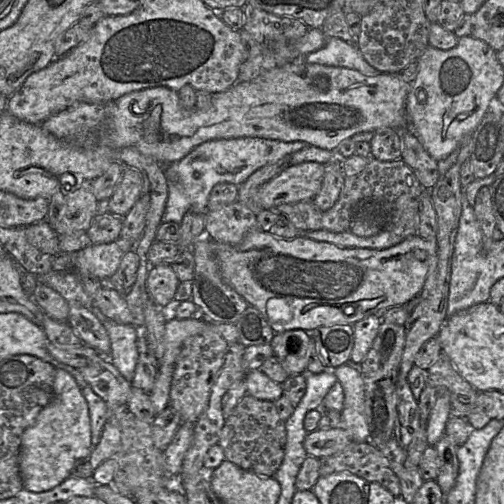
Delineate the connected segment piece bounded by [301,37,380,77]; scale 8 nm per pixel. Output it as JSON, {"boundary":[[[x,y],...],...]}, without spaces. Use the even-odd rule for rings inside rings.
{"boundary":[[[336,37],[328,38],[321,49],[304,56],[301,61],[310,64],[354,69],[369,77],[380,74],[364,59],[357,45]]]}

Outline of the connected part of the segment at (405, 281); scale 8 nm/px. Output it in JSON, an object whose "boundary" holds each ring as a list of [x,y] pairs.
{"boundary":[[[257,227],[250,230],[245,235],[243,240],[238,244],[231,245],[221,242],[214,242],[213,250],[224,281],[229,284],[239,295],[241,295],[249,305],[257,308],[262,313],[263,317],[275,333],[281,333],[294,329],[302,329],[312,333],[321,327],[336,324],[353,325],[357,321],[360,321],[369,315],[379,315],[382,311],[390,307],[405,305],[412,298],[419,295],[427,276],[435,269],[437,264],[436,241],[427,241],[421,238],[418,234],[405,238],[400,243],[387,249],[344,248],[331,243],[309,239],[305,237],[304,234],[291,239],[278,238]]]}

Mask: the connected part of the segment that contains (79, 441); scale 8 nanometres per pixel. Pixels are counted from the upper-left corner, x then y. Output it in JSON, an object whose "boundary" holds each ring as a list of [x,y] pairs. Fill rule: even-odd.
{"boundary":[[[58,368],[50,403],[21,437],[19,467],[24,488],[31,492],[44,492],[56,487],[71,476],[76,461],[90,456],[91,452],[88,403],[75,378],[66,370]]]}

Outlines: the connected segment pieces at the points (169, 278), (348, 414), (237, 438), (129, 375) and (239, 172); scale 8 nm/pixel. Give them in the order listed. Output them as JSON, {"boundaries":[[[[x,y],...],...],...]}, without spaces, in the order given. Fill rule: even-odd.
{"boundaries":[[[[170,264],[150,266],[146,288],[149,298],[160,308],[169,310],[180,281]]],[[[341,365],[332,372],[343,387],[344,402],[341,410],[341,427],[356,443],[369,441],[369,427],[365,414],[365,385],[358,369]]],[[[246,394],[225,419],[218,444],[226,460],[259,476],[272,477],[284,458],[285,421],[279,416],[274,402]]],[[[110,319],[103,322],[103,326],[111,344],[109,359],[121,375],[131,383],[138,361],[136,329],[133,325],[119,324]]],[[[259,137],[210,140],[198,145],[180,161],[167,165],[167,201],[162,222],[180,224],[187,212],[205,214],[212,188],[218,183],[242,185],[254,172],[309,146],[305,142],[284,142]]]]}

